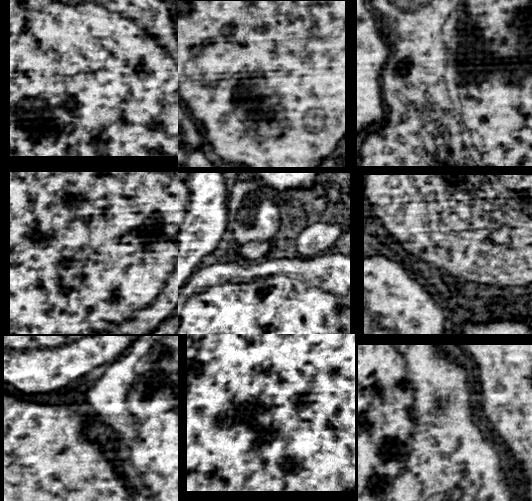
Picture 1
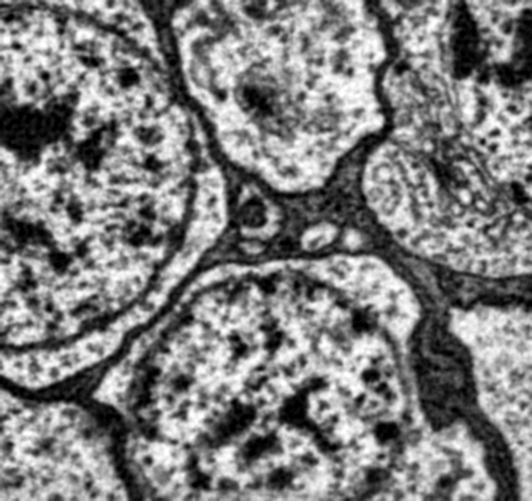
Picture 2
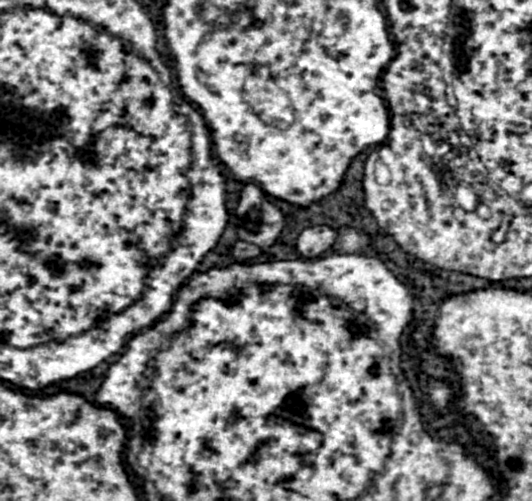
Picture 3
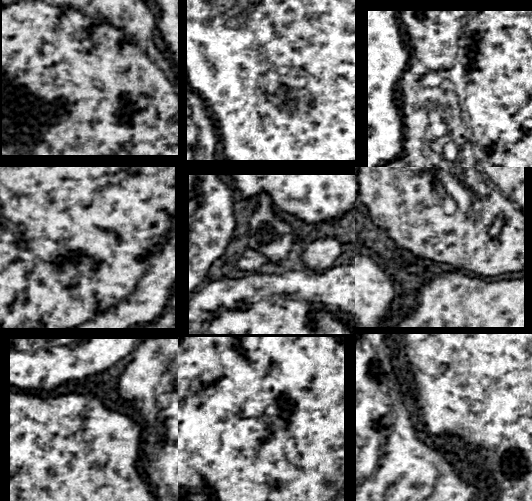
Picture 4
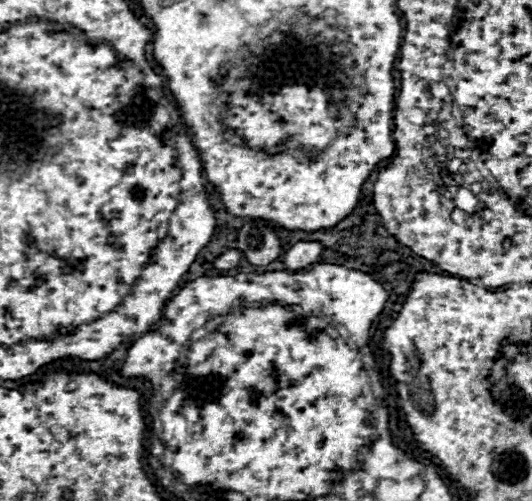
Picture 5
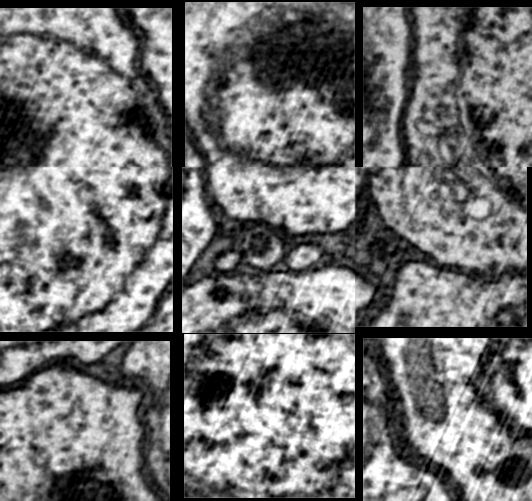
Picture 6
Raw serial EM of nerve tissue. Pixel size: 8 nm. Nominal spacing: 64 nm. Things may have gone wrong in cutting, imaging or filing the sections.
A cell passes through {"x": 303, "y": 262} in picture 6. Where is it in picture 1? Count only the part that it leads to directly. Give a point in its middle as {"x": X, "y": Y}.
{"x": 310, "y": 242}

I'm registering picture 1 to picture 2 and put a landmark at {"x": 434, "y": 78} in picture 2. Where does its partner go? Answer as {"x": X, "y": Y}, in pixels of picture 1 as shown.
{"x": 436, "y": 76}

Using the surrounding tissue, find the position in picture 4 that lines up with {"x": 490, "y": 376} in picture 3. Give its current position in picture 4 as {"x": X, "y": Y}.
{"x": 490, "y": 375}

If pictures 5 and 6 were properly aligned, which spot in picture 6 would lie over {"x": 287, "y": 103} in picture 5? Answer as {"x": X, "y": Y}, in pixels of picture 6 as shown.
{"x": 294, "y": 105}

